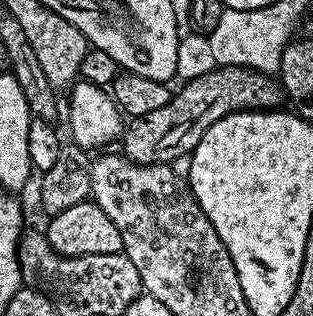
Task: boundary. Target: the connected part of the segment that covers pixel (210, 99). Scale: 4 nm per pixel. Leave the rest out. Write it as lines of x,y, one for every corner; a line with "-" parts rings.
217,66
197,79
185,81
162,108
144,118
131,119
122,131
122,153
137,166
169,164
192,149
206,136
210,124
239,110
275,110
286,95
277,79
270,74
248,70
246,67

